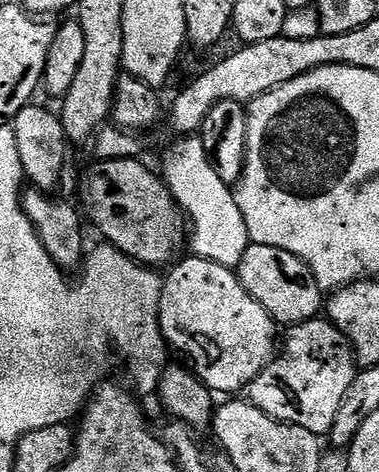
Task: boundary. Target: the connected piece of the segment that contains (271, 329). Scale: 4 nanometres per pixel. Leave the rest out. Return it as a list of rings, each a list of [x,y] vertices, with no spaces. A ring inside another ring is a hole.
[[[187,256],[184,262],[178,262],[165,274],[163,291],[159,297],[159,327],[163,329],[163,337],[174,353],[176,350],[177,353],[183,354],[182,361],[196,378],[205,383],[208,390],[216,395],[238,395],[235,393],[238,390],[239,393],[246,391],[251,381],[276,357],[277,323],[269,316],[269,312],[265,312],[265,308],[261,308],[261,304],[257,304],[253,296],[249,296],[249,292],[245,292],[238,273],[232,267],[213,264],[209,260],[194,256]]]

